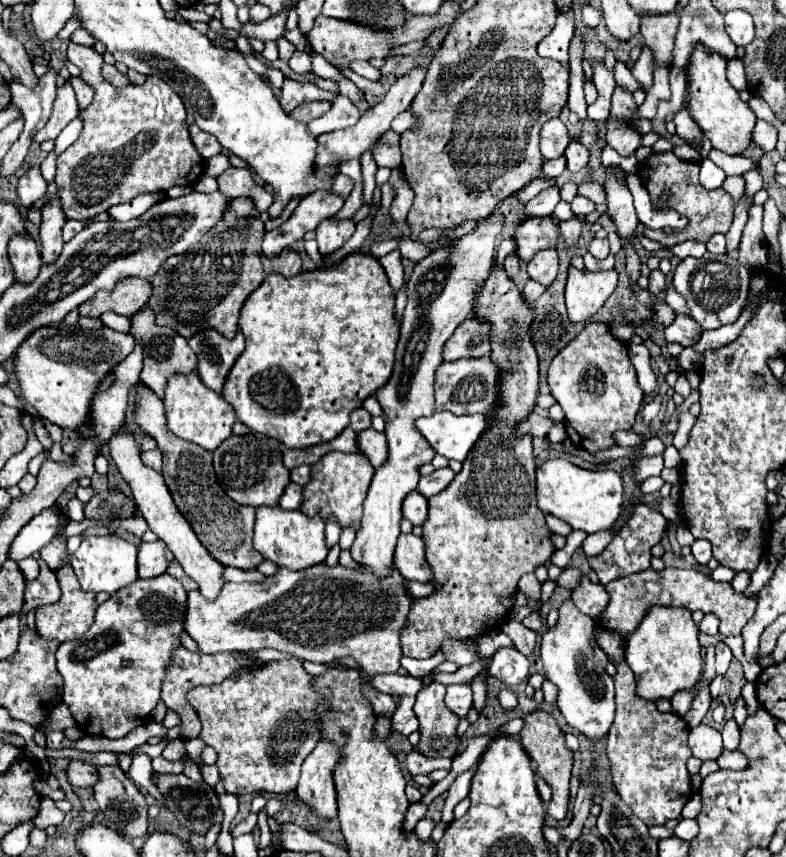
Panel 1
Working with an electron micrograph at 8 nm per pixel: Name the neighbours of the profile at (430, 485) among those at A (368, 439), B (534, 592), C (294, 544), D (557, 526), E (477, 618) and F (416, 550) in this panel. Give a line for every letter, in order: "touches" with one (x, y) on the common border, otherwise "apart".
A: apart
B: apart
C: apart
D: apart
E: touches (443, 488)
F: apart

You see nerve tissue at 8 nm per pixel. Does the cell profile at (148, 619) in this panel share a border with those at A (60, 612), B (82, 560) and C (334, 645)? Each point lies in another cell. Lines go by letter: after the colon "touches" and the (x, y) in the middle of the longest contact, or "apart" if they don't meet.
A: touches (86, 631)
B: touches (123, 586)
C: touches (184, 611)

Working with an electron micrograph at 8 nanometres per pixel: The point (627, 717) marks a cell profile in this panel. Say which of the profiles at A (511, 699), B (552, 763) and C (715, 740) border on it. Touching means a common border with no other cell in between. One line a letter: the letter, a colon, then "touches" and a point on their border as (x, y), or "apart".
A: apart
B: apart
C: touches (688, 742)

